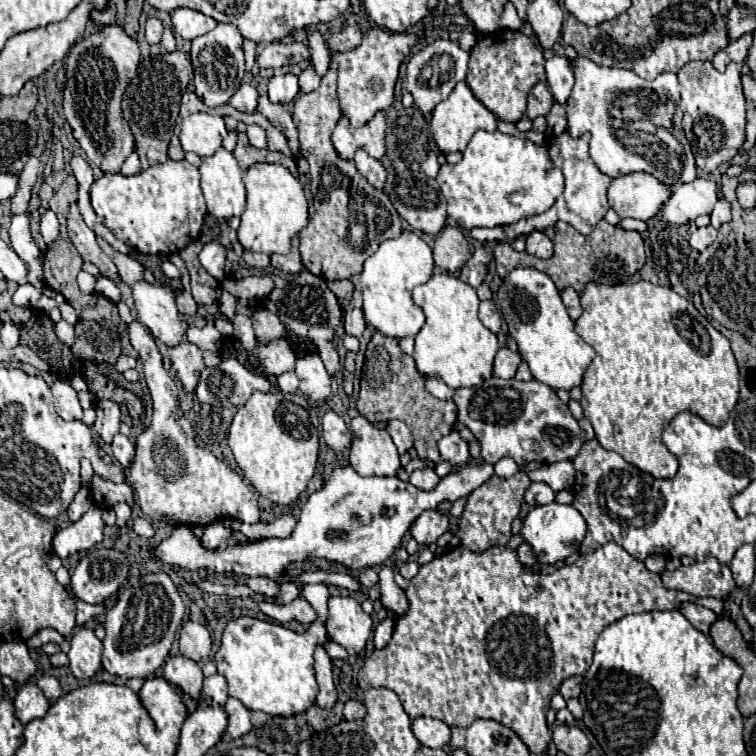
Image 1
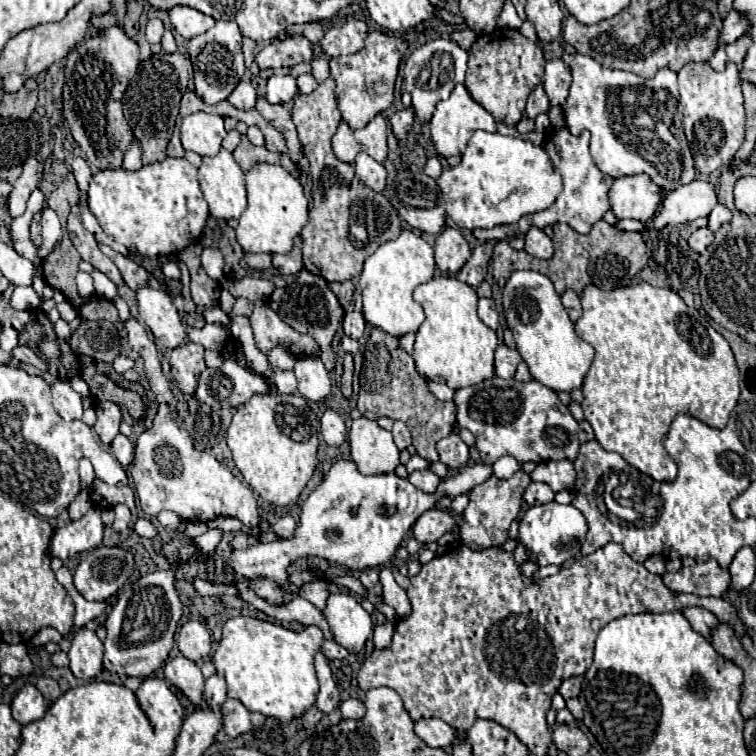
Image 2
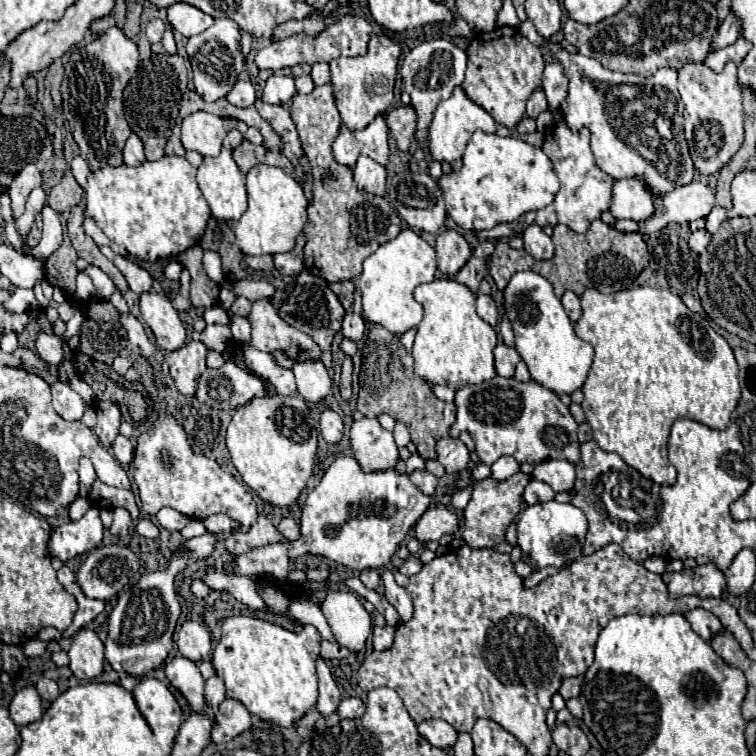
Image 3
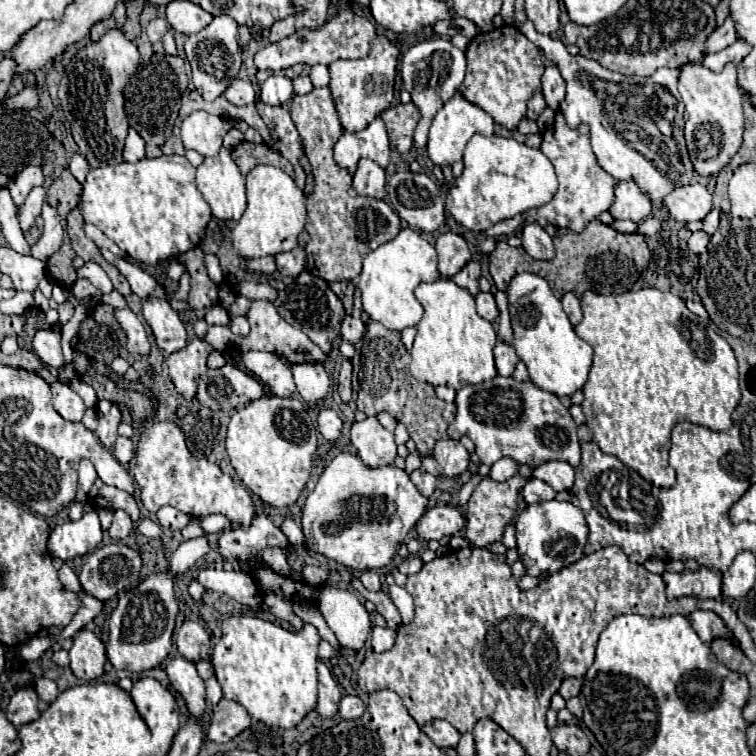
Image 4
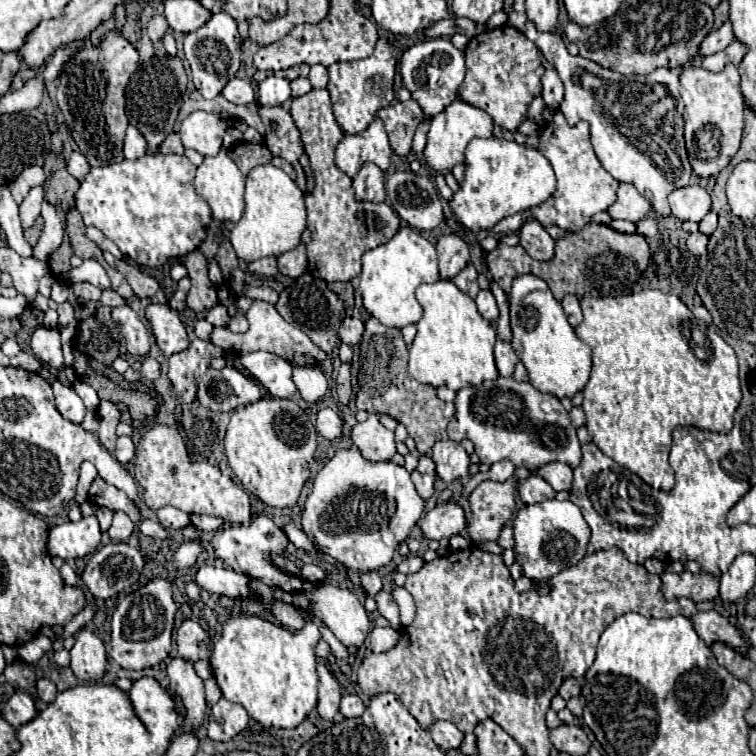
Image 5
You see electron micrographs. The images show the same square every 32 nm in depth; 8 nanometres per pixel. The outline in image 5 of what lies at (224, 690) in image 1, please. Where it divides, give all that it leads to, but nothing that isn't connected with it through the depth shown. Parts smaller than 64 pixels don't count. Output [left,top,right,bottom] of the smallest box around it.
[204,678,222,704]

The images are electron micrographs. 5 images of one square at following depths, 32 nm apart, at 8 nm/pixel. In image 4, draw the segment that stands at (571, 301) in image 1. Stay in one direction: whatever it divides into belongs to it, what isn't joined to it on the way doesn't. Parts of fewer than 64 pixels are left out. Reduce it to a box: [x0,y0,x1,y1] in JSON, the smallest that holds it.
[562,292,582,326]

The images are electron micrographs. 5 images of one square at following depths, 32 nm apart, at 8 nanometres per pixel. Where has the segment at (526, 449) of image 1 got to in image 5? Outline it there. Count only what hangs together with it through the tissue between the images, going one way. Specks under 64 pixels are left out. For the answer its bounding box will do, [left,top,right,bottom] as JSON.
[448,378,582,472]

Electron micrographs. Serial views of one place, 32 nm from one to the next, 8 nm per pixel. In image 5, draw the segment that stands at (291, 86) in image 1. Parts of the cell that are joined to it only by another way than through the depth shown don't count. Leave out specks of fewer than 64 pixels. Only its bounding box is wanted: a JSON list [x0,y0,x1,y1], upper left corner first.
[258,76,290,106]

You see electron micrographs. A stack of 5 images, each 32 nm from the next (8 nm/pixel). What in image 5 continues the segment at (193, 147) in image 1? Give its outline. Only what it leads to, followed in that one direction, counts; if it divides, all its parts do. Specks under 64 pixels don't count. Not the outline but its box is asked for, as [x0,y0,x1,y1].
[180,112,226,156]

